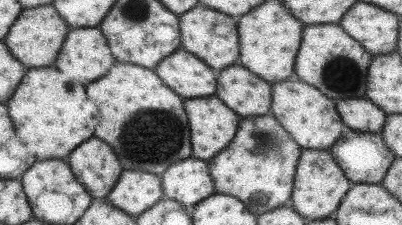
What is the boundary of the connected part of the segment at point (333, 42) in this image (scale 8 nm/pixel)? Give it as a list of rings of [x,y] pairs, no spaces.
[[[338,24],[305,25],[294,58],[293,77],[333,100],[366,98],[366,75],[371,58]]]

